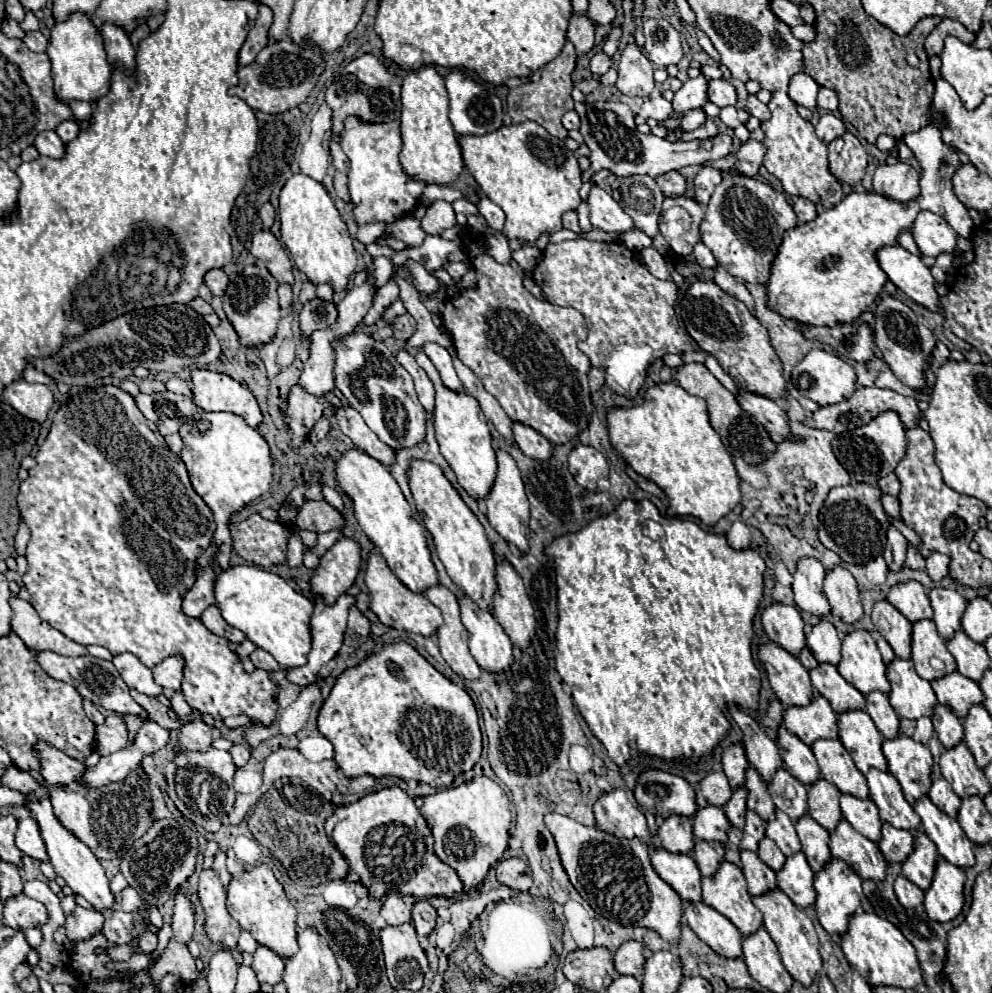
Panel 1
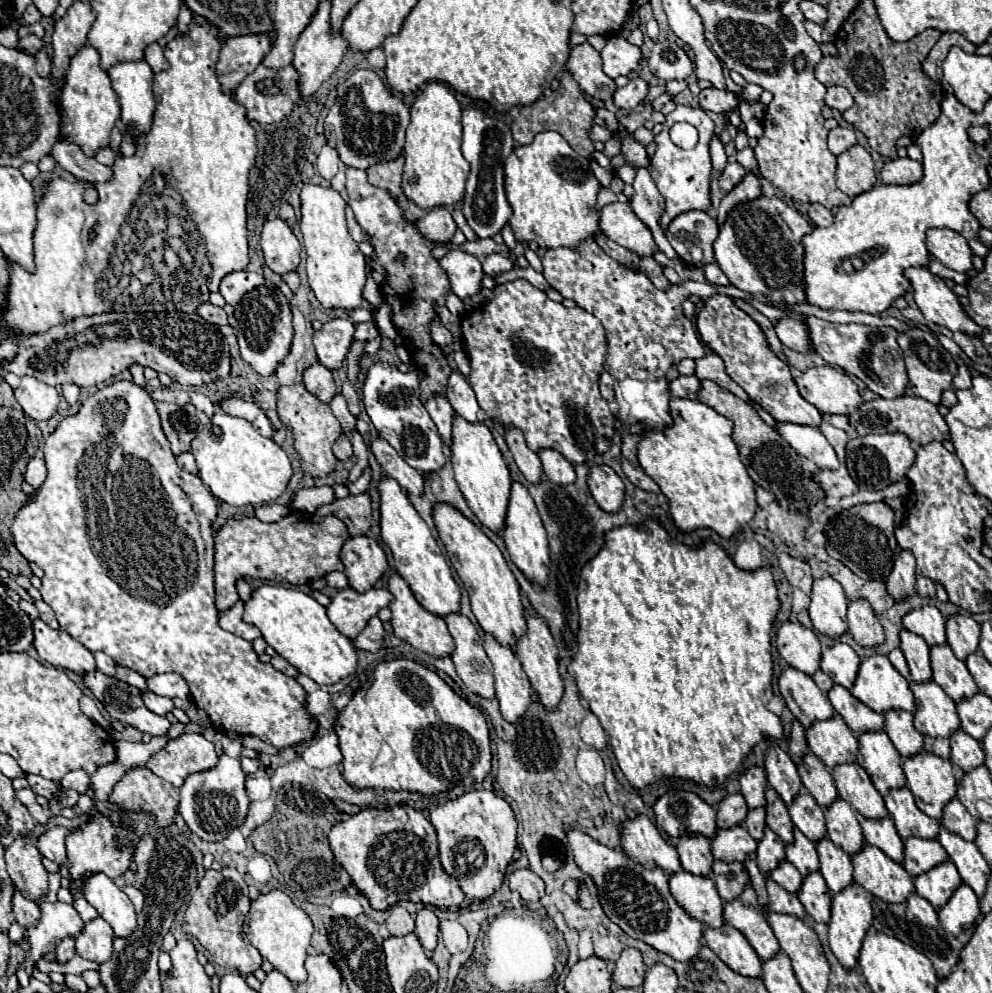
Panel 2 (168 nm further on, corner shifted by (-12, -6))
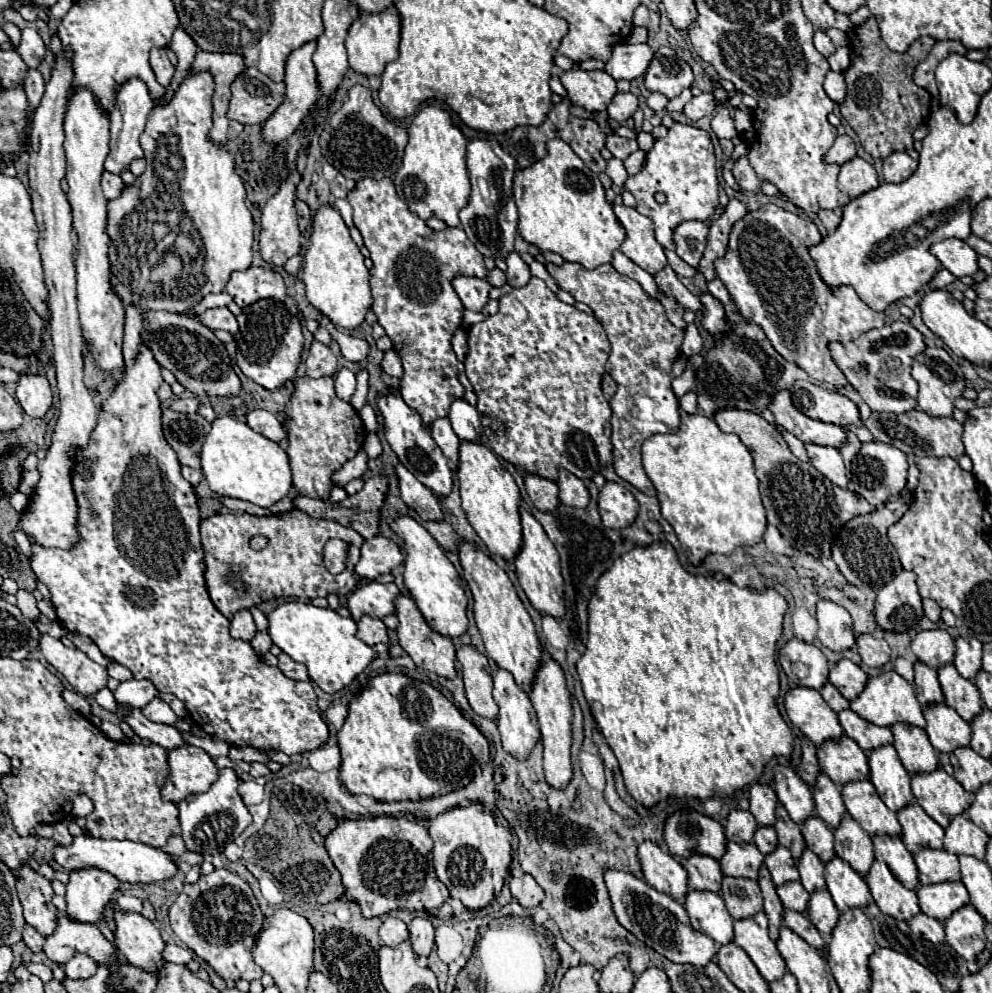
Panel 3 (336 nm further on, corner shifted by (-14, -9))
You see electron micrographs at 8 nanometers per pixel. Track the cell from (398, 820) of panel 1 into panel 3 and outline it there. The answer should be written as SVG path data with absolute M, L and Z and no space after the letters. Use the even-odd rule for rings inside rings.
M406 817L342 819L326 837L326 849L344 877L346 895L360 903L364 917L378 917L394 909L434 911L448 901L450 893L434 873L432 839L428 829Z

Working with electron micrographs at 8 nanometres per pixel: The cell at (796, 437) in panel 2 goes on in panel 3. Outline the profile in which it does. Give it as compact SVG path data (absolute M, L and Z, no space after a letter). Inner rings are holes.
M806 443L806 451L810 457L810 463L832 483L846 487L846 469L842 463L842 457L836 447L826 447L826 445L816 445L816 443Z

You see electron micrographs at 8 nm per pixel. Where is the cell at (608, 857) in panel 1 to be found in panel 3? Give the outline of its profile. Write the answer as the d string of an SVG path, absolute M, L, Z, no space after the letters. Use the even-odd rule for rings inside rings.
M606 869L604 881L618 923L628 929L636 939L640 939L642 943L646 943L674 963L690 963L694 967L704 967L708 961L712 961L712 957L716 955L716 943L708 935L692 929L684 905L680 905L676 899L650 887L642 877L618 869Z

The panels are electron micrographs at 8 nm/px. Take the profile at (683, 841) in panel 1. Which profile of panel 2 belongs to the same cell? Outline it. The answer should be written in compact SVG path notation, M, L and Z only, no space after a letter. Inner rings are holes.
M702 834L680 836L676 850L684 870L696 876L708 876L708 870L712 870L712 862L714 862L708 842L710 840Z

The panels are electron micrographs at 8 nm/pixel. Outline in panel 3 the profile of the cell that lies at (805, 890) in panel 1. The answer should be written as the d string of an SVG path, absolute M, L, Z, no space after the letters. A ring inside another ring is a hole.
M826 889L814 891L810 895L810 903L808 903L806 913L808 913L810 921L816 925L816 929L822 933L822 937L828 939L836 921L838 921L838 913L840 913L832 901L832 895Z

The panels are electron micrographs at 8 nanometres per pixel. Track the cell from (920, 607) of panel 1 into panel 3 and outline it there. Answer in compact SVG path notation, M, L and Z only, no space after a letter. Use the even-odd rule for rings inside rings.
M928 629L918 631L910 645L912 653L930 665L932 669L940 669L954 659L954 639L948 635L946 629Z

